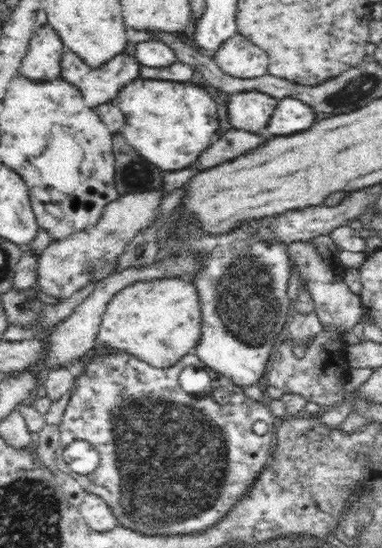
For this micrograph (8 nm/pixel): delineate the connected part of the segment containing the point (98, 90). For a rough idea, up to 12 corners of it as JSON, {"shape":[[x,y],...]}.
{"shape":[[73,51],[60,77],[76,85],[89,109],[112,101],[138,78],[138,59],[116,54],[99,68]]}

